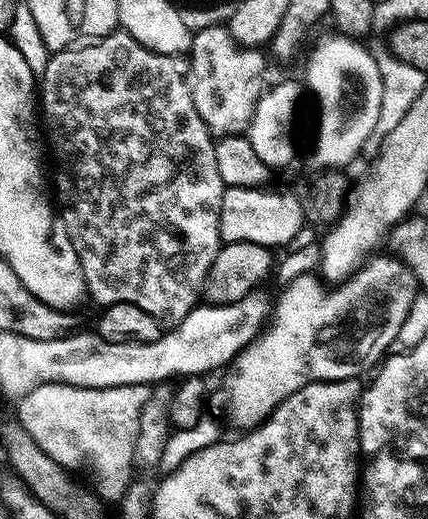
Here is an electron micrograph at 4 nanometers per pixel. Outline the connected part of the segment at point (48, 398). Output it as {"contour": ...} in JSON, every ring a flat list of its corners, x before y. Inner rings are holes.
{"contour":[[46,382,40,385,40,394,32,395,33,405,20,406,16,417,20,425,30,432,36,445,59,465,73,467,92,460,93,467,102,477,96,487,97,494,105,502,118,503,134,479,134,447,137,446,142,407,149,397,151,388,142,384,98,389]]}

